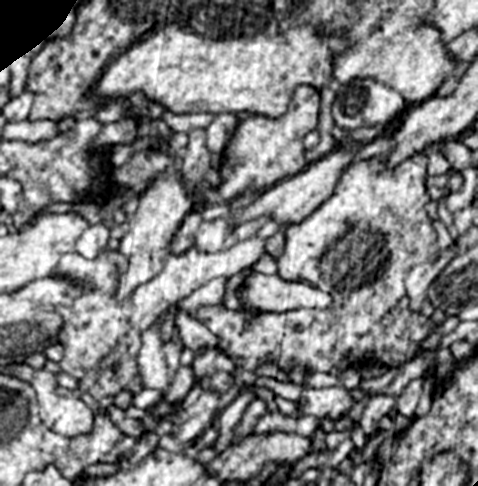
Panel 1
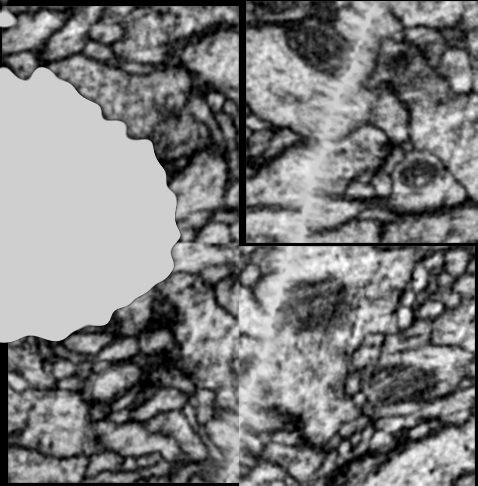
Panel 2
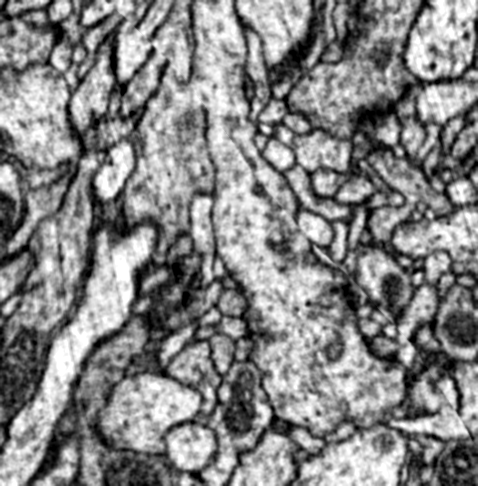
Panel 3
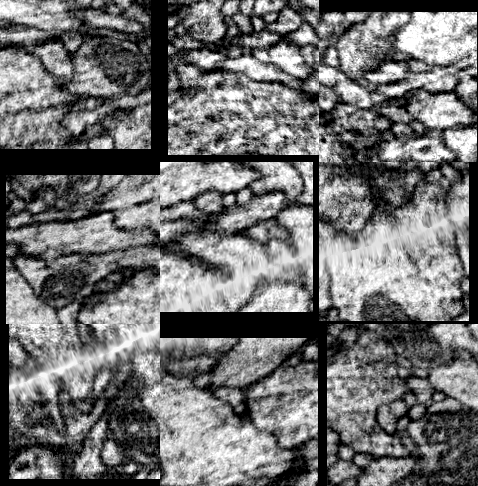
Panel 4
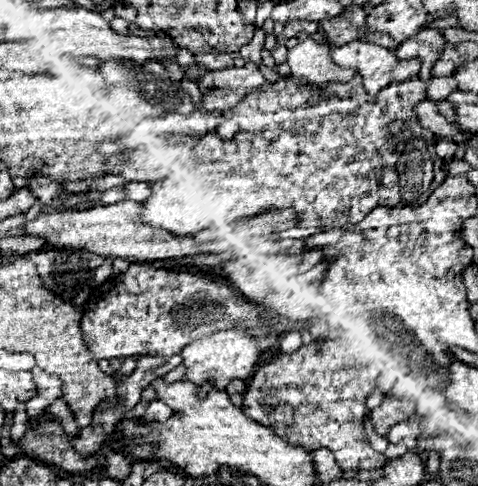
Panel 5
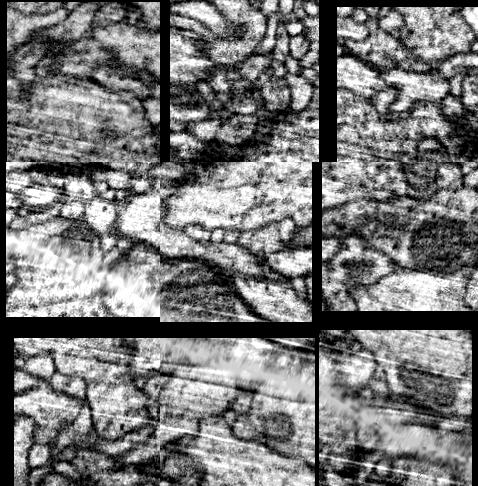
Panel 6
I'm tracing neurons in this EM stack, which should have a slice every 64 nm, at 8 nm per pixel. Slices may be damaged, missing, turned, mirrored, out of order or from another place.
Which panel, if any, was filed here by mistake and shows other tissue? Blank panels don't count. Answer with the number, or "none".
3

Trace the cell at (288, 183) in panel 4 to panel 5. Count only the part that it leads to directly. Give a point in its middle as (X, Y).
(279, 219)

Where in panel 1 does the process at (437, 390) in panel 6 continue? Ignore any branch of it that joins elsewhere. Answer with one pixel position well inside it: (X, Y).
(100, 339)

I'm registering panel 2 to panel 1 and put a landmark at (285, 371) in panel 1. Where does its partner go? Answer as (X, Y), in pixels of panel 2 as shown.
(220, 388)

